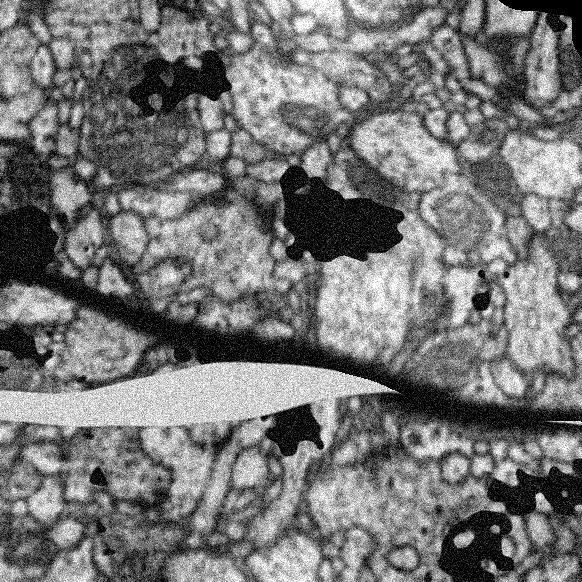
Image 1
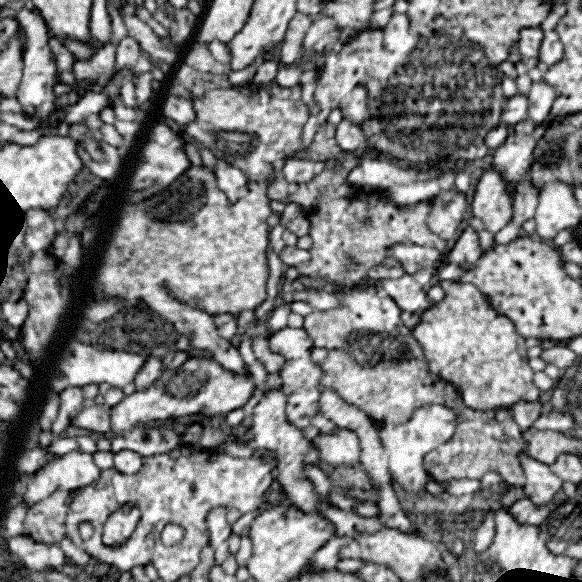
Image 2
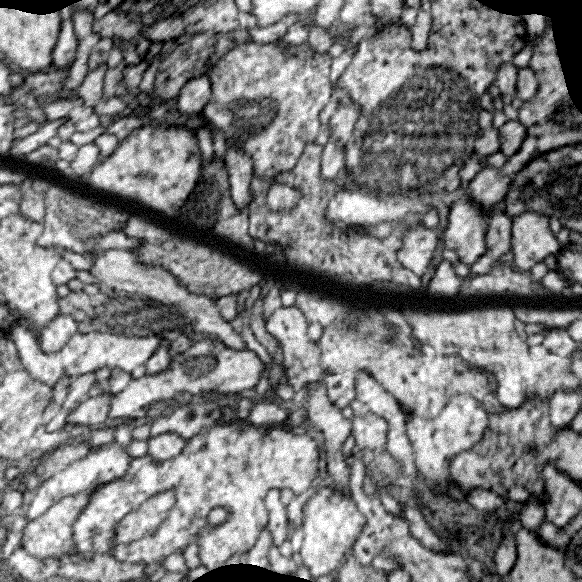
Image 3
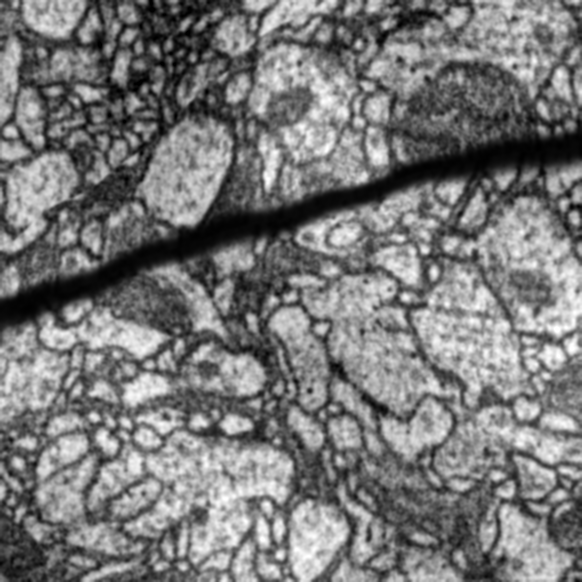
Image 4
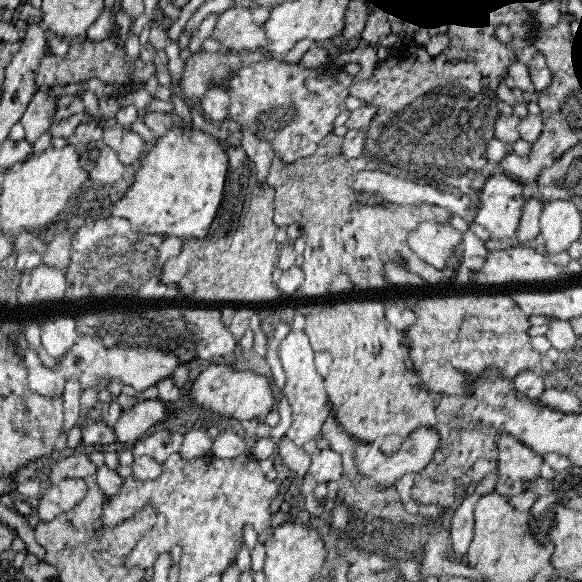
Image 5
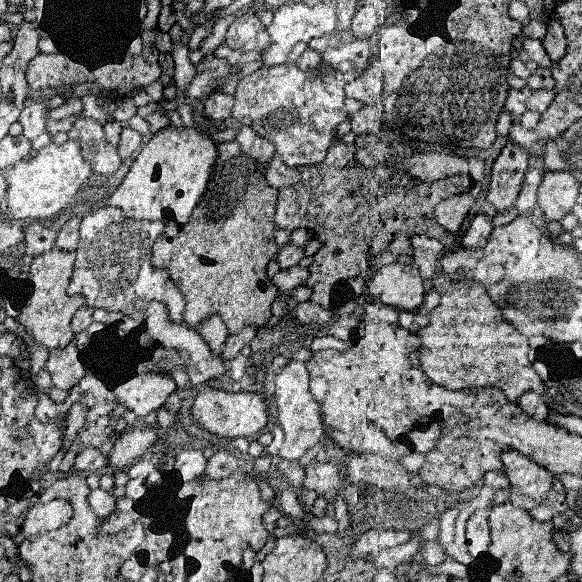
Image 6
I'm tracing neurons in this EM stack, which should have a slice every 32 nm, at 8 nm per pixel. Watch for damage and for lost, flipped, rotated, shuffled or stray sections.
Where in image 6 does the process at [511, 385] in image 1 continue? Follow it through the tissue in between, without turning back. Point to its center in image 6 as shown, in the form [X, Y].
[67, 369]

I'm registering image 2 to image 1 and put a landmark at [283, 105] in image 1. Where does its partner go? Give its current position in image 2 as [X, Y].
[254, 134]

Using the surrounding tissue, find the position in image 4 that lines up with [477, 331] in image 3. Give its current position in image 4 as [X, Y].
[475, 339]

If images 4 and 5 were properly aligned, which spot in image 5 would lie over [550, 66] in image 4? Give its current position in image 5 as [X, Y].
[509, 61]

